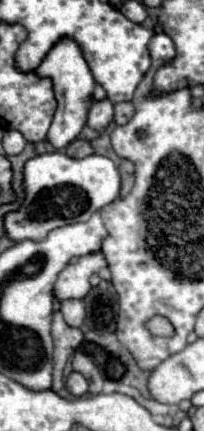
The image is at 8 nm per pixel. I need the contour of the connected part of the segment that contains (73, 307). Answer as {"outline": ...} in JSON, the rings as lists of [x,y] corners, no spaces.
{"outline":[[[66,300],[66,302],[62,302],[60,310],[62,310],[64,320],[66,320],[68,326],[72,326],[72,328],[80,328],[82,326],[84,316],[86,316],[82,300]]]}

